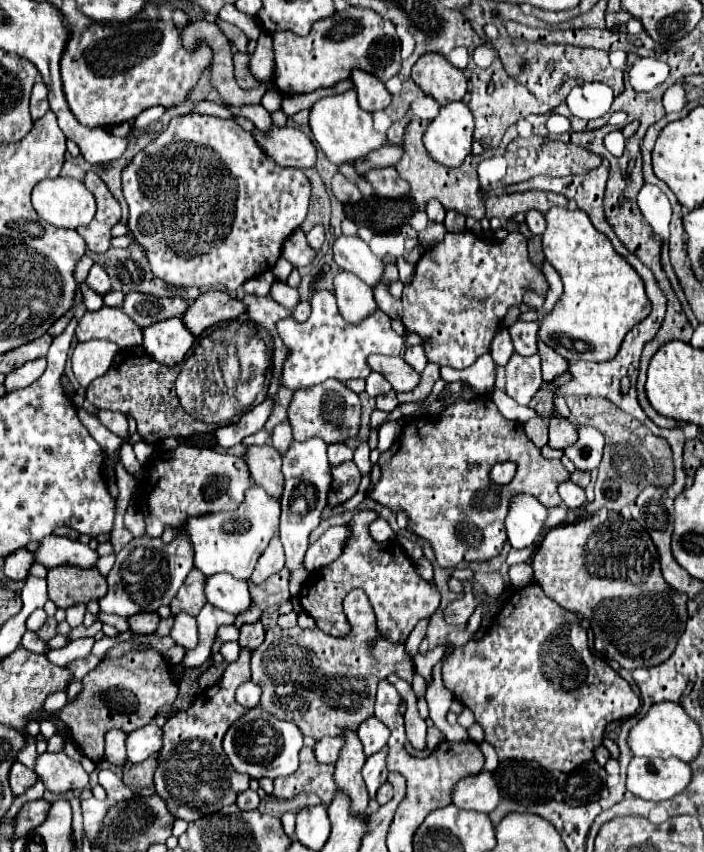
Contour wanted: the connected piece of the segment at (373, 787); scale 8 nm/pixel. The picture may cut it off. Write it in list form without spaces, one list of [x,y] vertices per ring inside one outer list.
[[[387,747],[377,751],[375,755],[367,757],[367,763],[363,767],[363,779],[369,791],[369,797],[375,799],[377,789],[387,781]]]

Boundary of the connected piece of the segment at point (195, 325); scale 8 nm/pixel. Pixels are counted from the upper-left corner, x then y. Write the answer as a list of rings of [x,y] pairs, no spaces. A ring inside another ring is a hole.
[[[207,291],[189,305],[183,321],[193,335],[201,335],[219,323],[237,319],[245,311],[247,307],[239,299],[229,297],[225,291]]]

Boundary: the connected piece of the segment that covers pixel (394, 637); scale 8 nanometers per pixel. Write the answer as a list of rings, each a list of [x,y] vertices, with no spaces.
[[[363,509],[353,515],[353,519],[347,523],[347,527],[351,529],[351,537],[347,539],[343,553],[333,563],[313,571],[311,577],[307,577],[303,589],[299,591],[299,601],[303,609],[317,621],[317,627],[321,631],[335,637],[345,637],[349,633],[349,621],[343,613],[343,599],[351,589],[359,587],[367,593],[373,605],[381,637],[391,641],[393,645],[403,645],[417,621],[431,617],[437,611],[441,597],[437,587],[417,573],[415,563],[397,541],[373,541],[373,537],[369,535],[369,525],[375,519],[377,513],[371,509]]]

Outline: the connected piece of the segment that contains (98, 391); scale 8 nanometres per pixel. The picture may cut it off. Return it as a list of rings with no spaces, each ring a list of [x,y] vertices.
[[[141,345],[127,347],[115,355],[111,369],[103,377],[91,381],[91,385],[87,387],[87,399],[99,409],[131,413],[137,421],[137,431],[147,443],[157,443],[165,437],[189,437],[193,433],[203,433],[201,423],[195,421],[195,417],[187,415],[179,405],[179,399],[175,395],[175,383],[169,383],[175,381],[177,375],[179,365],[159,365]]]

